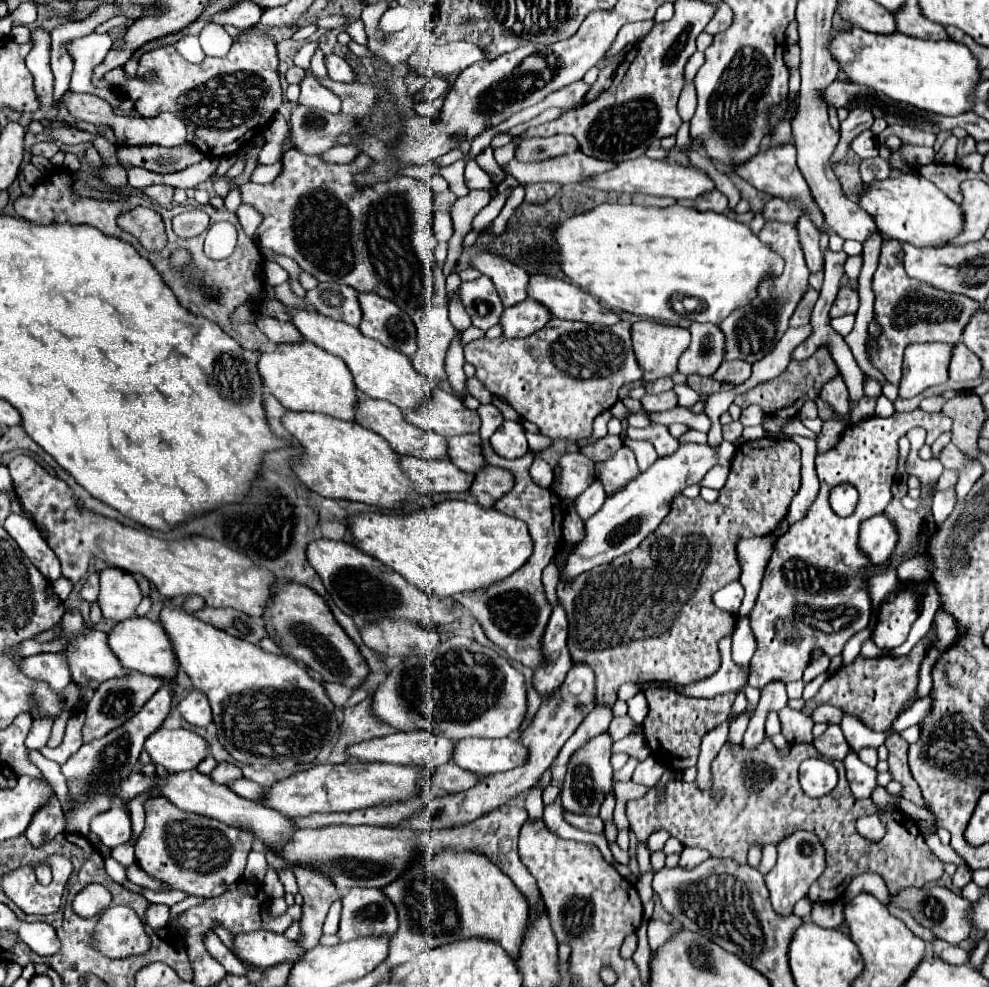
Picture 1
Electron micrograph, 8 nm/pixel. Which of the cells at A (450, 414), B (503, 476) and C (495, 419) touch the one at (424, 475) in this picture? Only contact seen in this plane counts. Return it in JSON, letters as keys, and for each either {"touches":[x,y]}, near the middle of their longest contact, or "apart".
{"A":"apart","B":{"touches":[472,483]},"C":"apart"}

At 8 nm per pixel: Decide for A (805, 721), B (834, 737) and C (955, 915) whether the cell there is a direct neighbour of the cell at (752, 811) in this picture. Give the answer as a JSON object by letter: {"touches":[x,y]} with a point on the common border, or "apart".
{"A":{"touches":[800,743]},"B":{"touches":[816,749]},"C":{"touches":[912,887]}}

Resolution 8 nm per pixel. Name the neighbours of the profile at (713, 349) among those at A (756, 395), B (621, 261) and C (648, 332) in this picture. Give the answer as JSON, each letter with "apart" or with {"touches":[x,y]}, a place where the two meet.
{"A":"apart","B":{"touches":[704,322]},"C":{"touches":[686,348]}}

